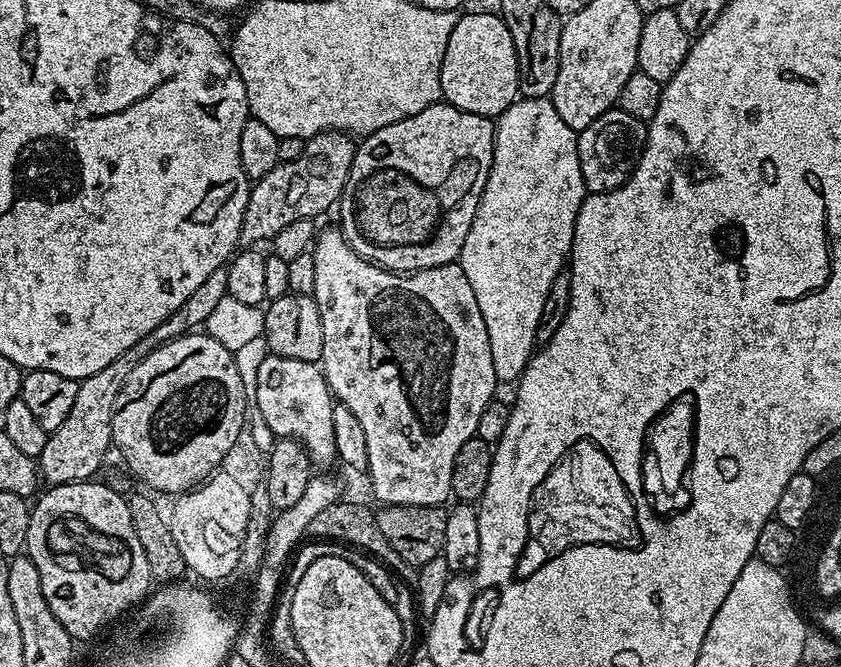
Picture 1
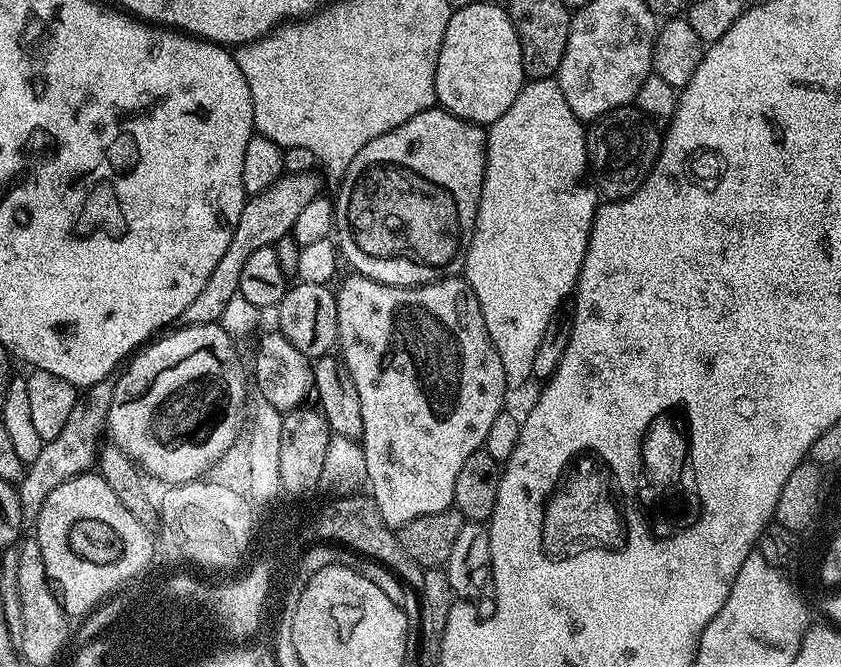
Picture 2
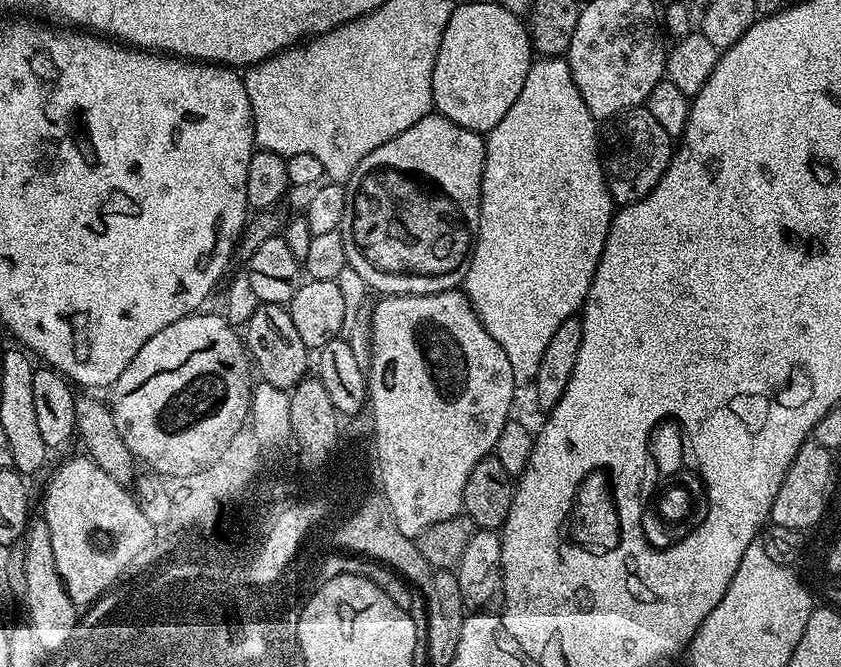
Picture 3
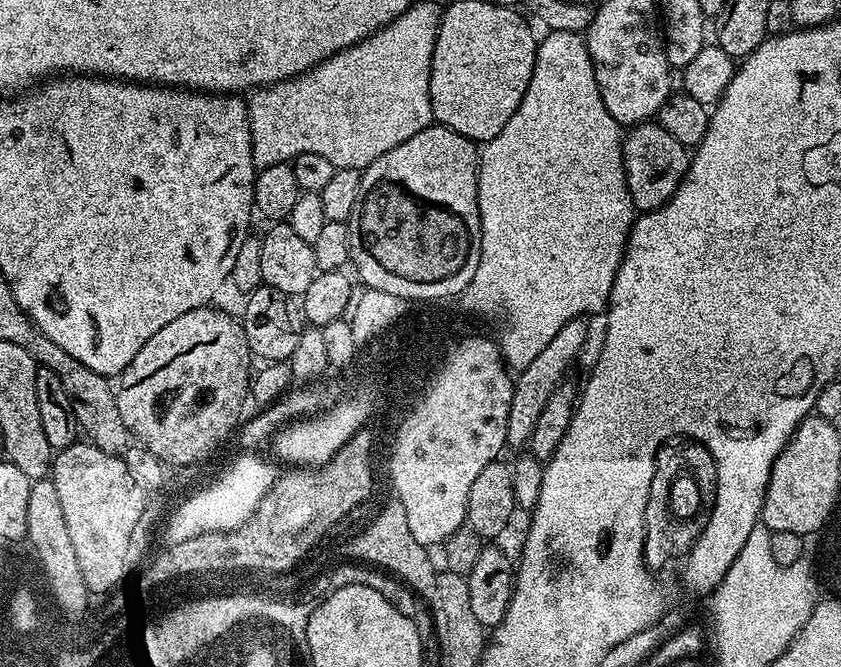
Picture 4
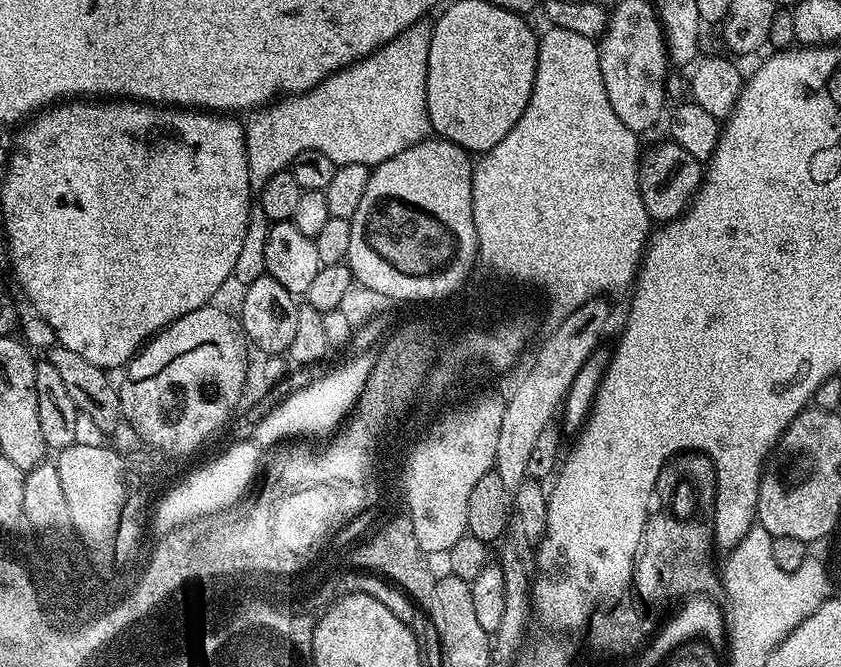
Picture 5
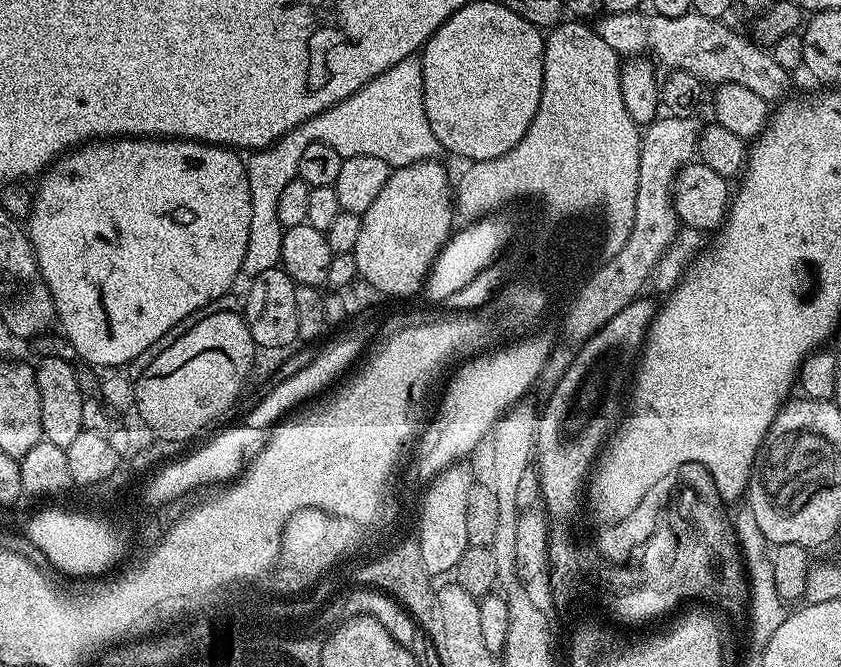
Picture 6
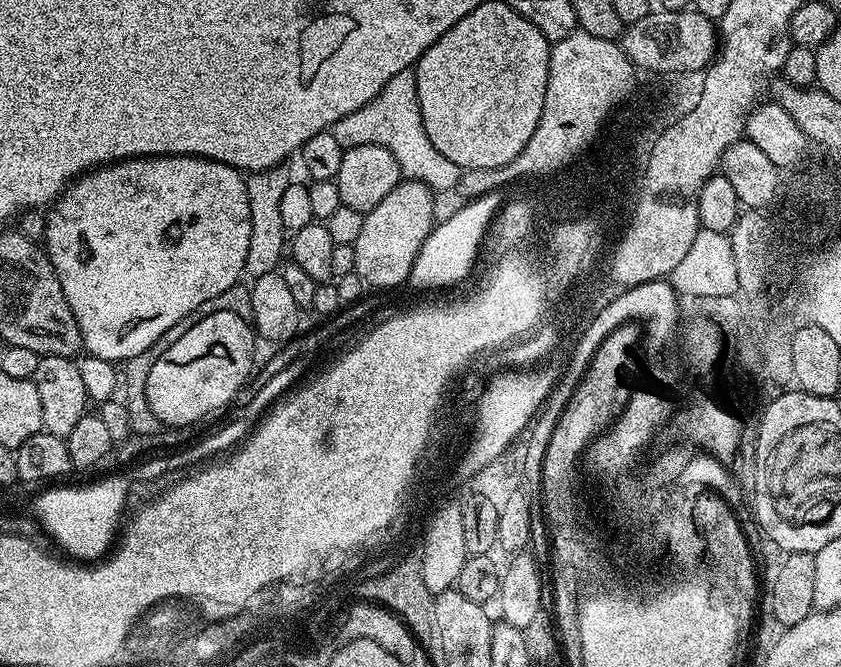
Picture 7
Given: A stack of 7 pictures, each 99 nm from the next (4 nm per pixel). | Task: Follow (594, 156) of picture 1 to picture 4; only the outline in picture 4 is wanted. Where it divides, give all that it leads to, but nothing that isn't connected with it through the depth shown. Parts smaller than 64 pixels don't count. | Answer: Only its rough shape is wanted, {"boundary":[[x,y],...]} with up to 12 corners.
{"boundary":[[658,122],[629,127],[626,186],[640,214],[661,208],[689,149]]}

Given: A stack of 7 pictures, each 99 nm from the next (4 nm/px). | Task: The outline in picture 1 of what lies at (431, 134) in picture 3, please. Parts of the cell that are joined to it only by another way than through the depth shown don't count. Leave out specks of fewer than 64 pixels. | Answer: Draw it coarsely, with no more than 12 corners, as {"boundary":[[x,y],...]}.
{"boundary":[[441,102],[359,141],[338,227],[391,272],[459,261],[493,117]]}

